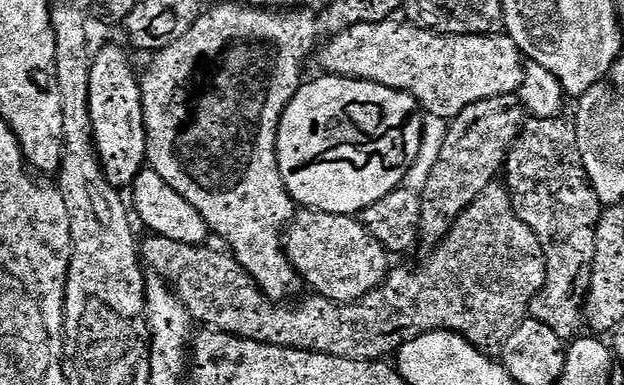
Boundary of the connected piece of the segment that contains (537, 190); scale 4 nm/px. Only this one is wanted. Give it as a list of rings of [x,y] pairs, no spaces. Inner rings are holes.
[[[559,115],[525,119],[523,130],[508,152],[502,176],[518,218],[526,222],[530,230],[534,230],[537,245],[544,251],[546,275],[542,290],[532,300],[531,319],[542,322],[542,326],[550,326],[550,330],[554,330],[558,338],[568,342],[581,335],[580,326],[582,328],[585,323],[584,303],[587,302],[587,292],[590,290],[591,268],[595,258],[595,232],[598,230],[602,205],[586,174],[586,166],[578,150],[576,125],[571,119],[562,119]]]

